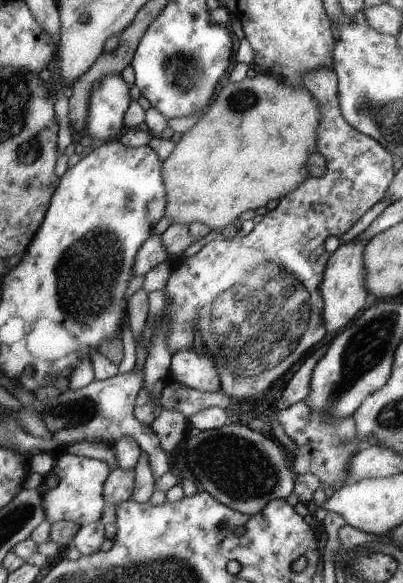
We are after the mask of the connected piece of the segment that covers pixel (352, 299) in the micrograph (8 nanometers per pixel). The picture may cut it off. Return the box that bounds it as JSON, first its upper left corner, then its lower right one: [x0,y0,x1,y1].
[322,239,368,331]

